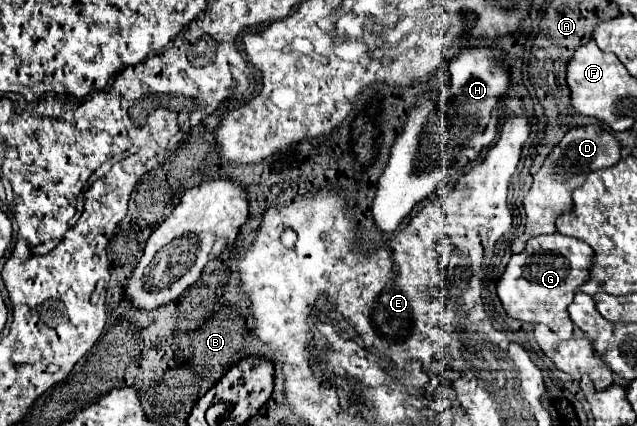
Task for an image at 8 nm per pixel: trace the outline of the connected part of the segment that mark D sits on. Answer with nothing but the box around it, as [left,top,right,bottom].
[523,126,621,236]

